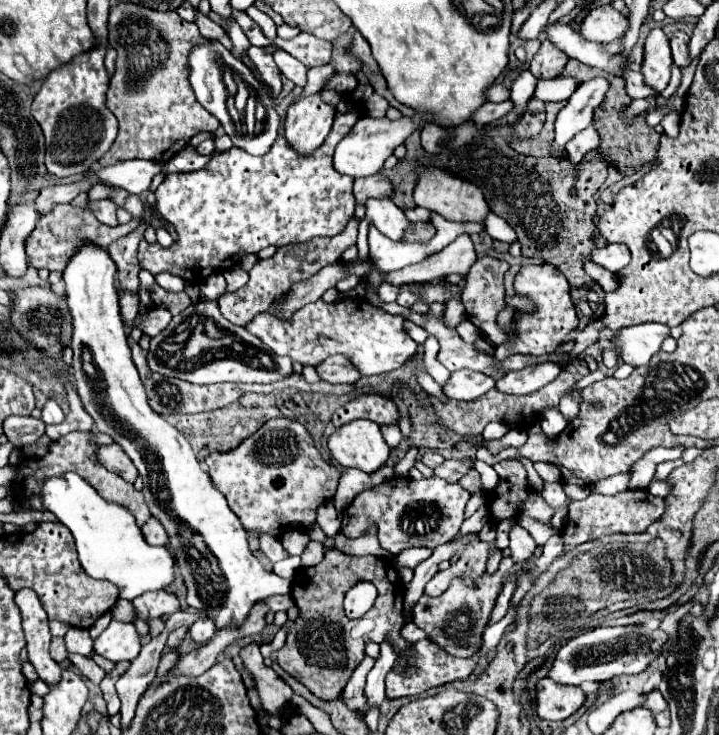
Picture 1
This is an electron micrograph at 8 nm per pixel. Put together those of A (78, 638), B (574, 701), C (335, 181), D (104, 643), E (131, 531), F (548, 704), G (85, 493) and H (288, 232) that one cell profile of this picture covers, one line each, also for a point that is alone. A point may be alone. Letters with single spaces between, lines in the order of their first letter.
A
B F
C H
D
E G

